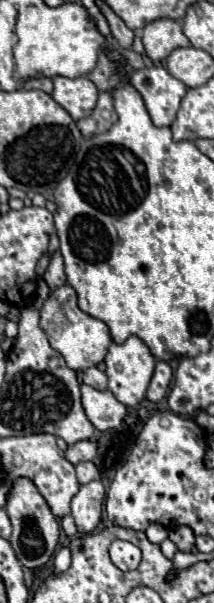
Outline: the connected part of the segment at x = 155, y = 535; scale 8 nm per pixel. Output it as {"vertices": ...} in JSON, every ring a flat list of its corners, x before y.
{"vertices":[[152,523,148,529,146,529,146,535,152,543,162,543,166,537,168,537,168,531,160,525,160,523]]}

